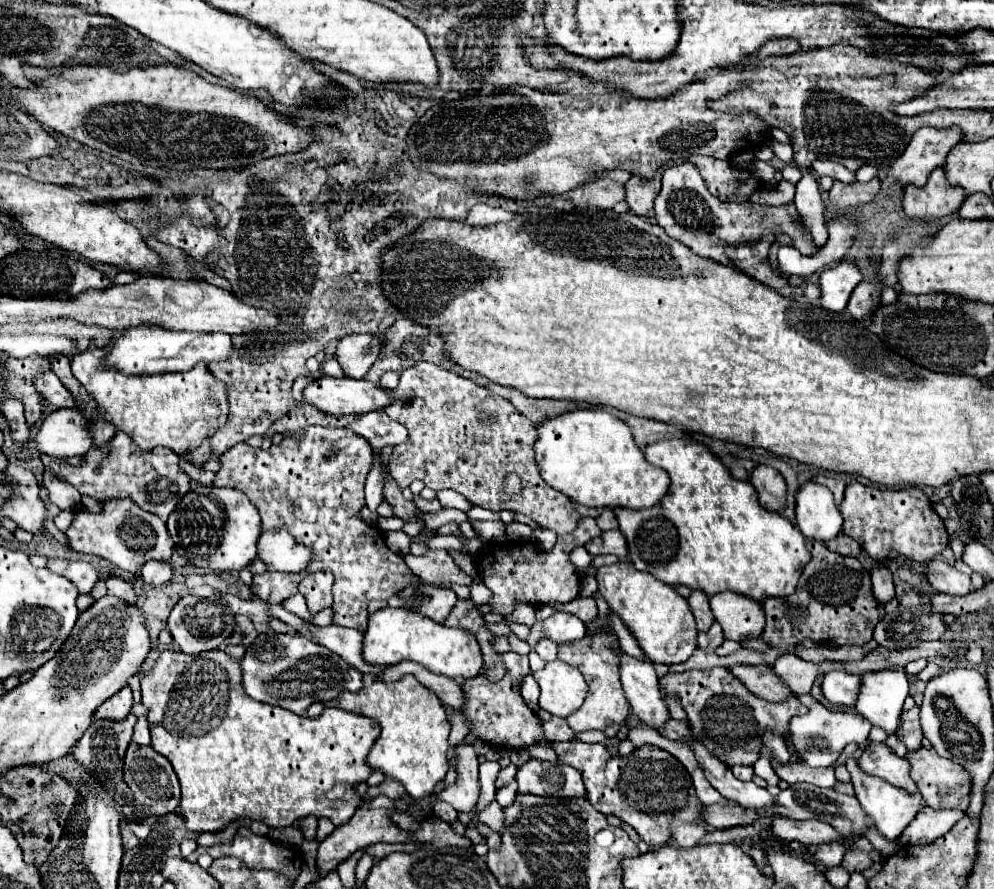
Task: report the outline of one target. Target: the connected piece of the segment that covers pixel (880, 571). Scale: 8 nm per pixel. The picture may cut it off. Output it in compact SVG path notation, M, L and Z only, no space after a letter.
M874 564L872 570L872 586L874 586L874 596L878 598L880 604L886 604L894 598L894 584L892 584L892 574L888 572L886 566Z

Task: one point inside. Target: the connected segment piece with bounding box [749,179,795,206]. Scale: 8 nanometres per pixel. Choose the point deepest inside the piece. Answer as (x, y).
(784, 193)

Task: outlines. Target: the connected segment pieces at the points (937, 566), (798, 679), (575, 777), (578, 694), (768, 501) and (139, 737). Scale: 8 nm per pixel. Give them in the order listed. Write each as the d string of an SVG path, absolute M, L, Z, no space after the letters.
M942 560L930 562L926 576L936 592L952 594L952 596L966 596L968 592L972 592L970 576L958 572L956 568L952 568L950 564L946 564Z
M786 652L776 660L772 666L776 676L782 680L784 686L792 688L796 696L808 694L812 690L812 684L818 674L826 674L830 670L846 670L844 662L806 662L798 658L794 652Z
M528 760L518 768L516 774L518 794L536 794L536 796L586 796L582 776L576 768L546 762L546 760Z
M554 660L542 670L532 672L532 676L540 686L540 708L566 718L582 706L588 686L578 668L562 660Z
M756 466L750 476L750 484L758 492L758 500L766 510L780 512L786 500L786 482L778 470L770 466Z
M138 718L138 722L134 724L134 742L136 744L150 744L150 730L148 730L146 718Z

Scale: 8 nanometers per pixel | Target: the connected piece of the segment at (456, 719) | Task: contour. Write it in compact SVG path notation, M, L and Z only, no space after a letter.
M455 712L450 720L449 744L451 747L460 743L470 732L470 723L460 714Z

